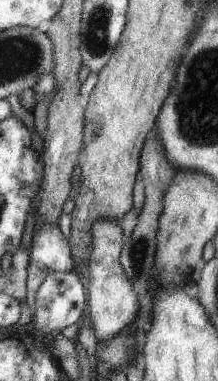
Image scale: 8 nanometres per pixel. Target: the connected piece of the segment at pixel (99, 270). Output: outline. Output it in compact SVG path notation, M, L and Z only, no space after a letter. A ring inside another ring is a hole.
M99 220L93 228L94 244L88 270L90 290L90 314L94 323L97 341L101 346L107 346L115 336L127 332L131 322L139 314L139 296L133 290L127 274L120 263L120 252L125 236L119 220Z

